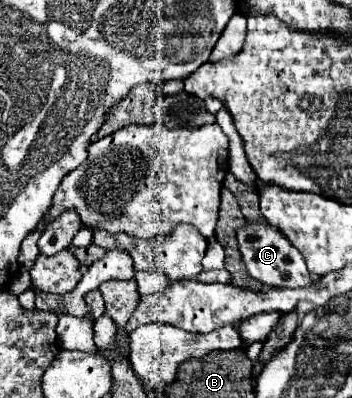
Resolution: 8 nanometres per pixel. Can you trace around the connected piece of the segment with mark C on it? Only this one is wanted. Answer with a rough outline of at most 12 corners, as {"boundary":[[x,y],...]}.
{"boundary":[[246,225],[248,275],[270,287],[310,287],[304,257],[270,225]]}

